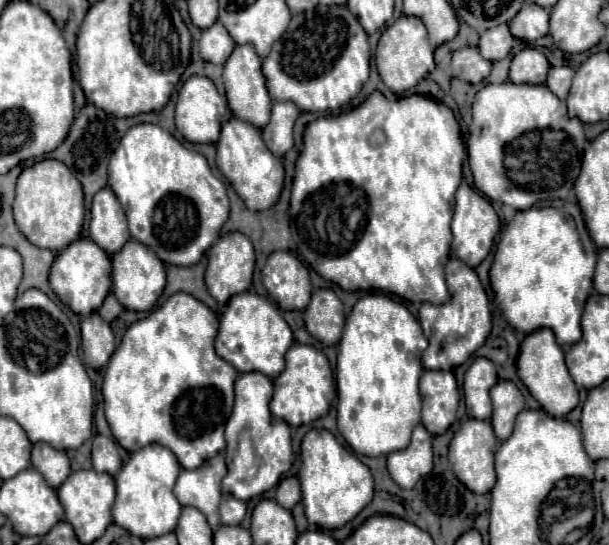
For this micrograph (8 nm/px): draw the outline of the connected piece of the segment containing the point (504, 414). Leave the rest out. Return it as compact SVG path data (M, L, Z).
M499 381L493 391L491 391L491 401L493 401L493 429L495 435L505 441L513 433L513 423L517 413L525 407L525 399L521 391L515 387L511 381Z

